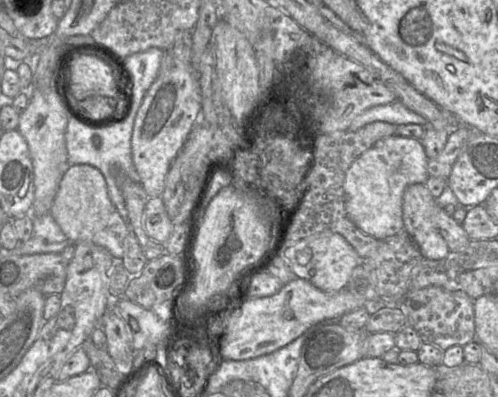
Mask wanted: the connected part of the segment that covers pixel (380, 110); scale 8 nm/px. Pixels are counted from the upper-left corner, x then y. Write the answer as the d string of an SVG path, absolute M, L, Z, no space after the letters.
M400 100L386 105L378 105L365 110L351 123L349 131L355 132L375 121L387 122L394 125L418 124L428 126L427 120L421 115L409 110Z

